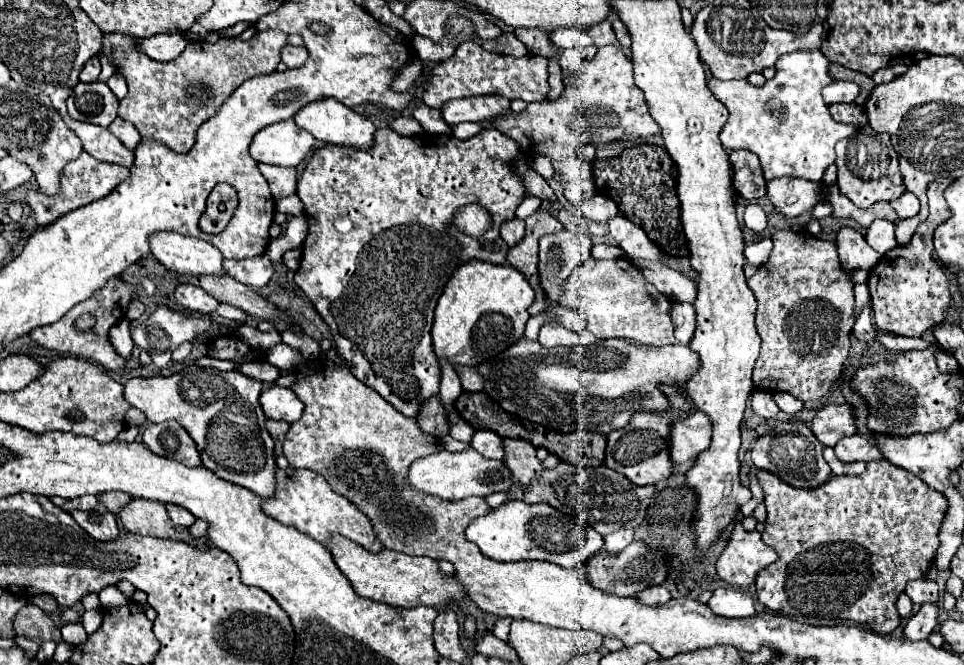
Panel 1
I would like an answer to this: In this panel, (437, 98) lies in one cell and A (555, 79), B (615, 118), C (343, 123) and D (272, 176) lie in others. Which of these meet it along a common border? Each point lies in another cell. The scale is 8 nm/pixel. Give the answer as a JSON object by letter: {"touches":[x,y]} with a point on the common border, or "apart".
{"A":{"touches":[548,79]},"B":{"touches":[537,101]},"C":"apart","D":"apart"}

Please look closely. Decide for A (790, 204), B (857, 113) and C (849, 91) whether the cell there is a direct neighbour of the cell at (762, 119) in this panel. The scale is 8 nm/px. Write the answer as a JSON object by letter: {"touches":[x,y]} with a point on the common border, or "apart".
{"A":{"touches":[794,176]},"B":{"touches":[837,120]},"C":{"touches":[822,91]}}

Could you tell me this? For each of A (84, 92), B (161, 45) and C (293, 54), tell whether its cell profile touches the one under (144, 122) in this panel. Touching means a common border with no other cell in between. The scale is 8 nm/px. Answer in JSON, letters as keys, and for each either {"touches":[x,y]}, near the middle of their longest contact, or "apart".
{"A":{"touches":[118,107]},"B":{"touches":[153,58]},"C":{"touches":[280,52]}}

